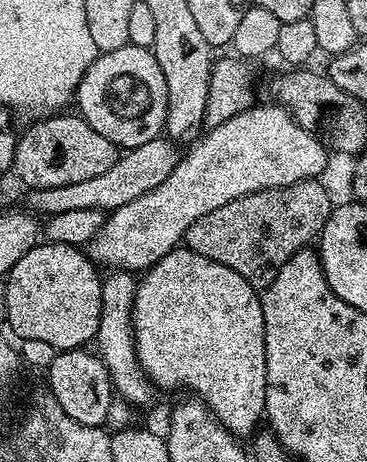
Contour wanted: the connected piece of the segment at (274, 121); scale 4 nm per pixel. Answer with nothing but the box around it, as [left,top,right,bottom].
[86,105,328,273]

